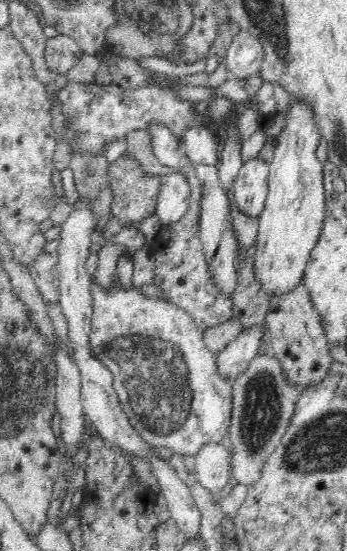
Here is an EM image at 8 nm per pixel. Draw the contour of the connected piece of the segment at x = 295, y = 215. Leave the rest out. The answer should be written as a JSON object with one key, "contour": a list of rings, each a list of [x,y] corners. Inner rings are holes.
{"contour":[[[294,99],[287,110],[286,123],[282,128],[282,134],[278,136],[274,159],[269,165],[268,196],[265,206],[259,214],[256,247],[254,248],[256,279],[260,281],[262,289],[270,296],[292,290],[303,280],[311,250],[318,242],[325,221],[324,169],[323,163],[316,156],[316,150],[320,143],[321,133],[319,124],[315,122],[314,111],[306,103]]]}

